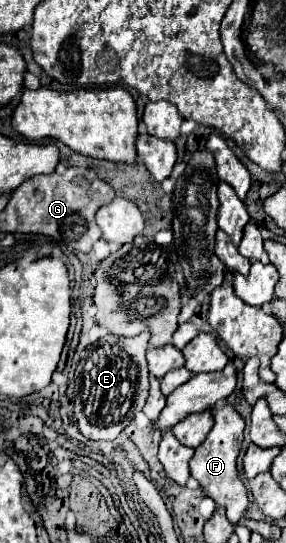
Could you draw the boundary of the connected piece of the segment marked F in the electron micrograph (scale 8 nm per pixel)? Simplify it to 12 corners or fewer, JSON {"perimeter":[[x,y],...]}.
{"perimeter":[[214,407],[214,427],[190,473],[230,523],[240,523],[248,493],[238,477],[244,419]]}

